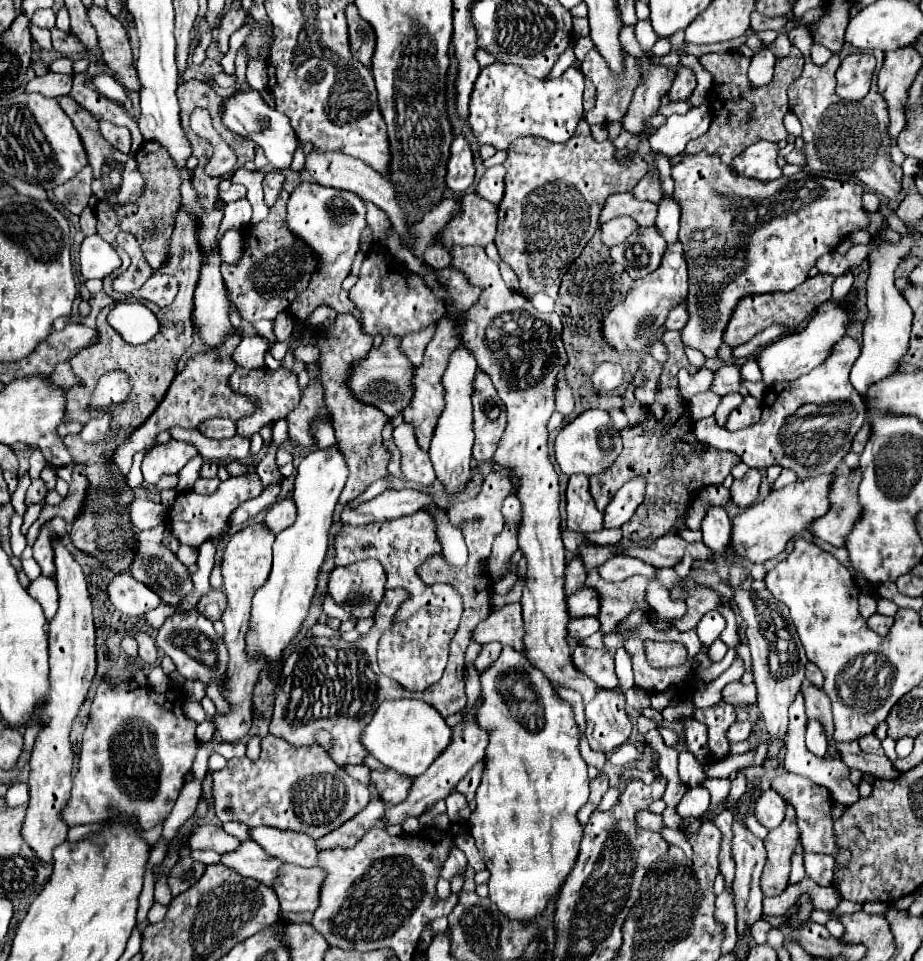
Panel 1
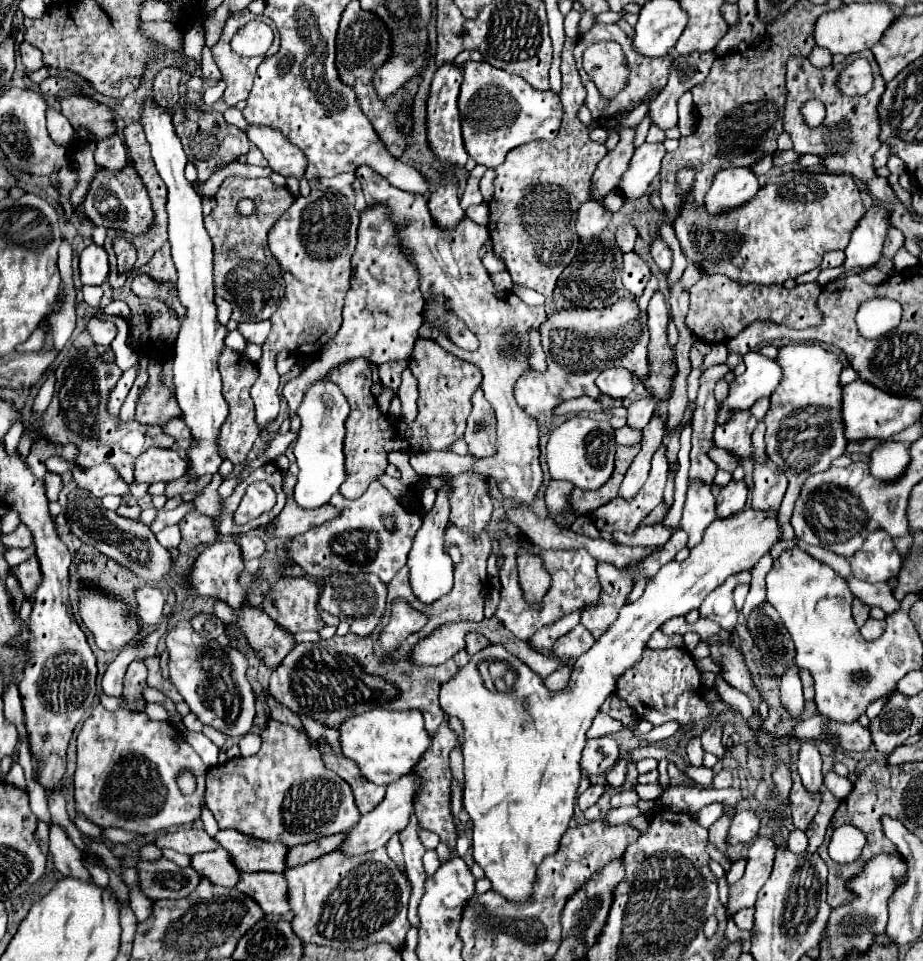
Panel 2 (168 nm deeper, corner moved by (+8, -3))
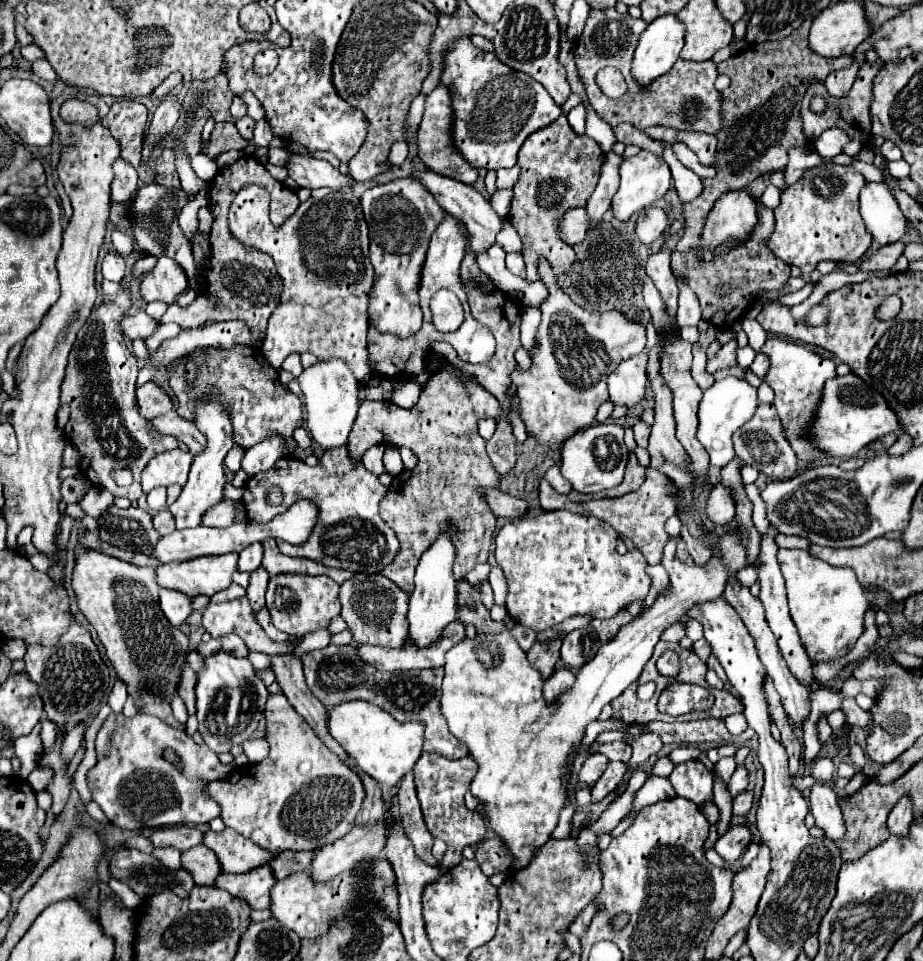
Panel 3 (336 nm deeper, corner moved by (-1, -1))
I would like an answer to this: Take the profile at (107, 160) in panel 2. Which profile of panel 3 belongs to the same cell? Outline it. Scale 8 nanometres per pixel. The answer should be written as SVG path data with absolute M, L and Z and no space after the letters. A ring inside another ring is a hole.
M122 157L116 159L116 163L112 163L112 171L114 171L114 179L112 179L112 201L126 203L134 195L134 191L138 189L138 173Z

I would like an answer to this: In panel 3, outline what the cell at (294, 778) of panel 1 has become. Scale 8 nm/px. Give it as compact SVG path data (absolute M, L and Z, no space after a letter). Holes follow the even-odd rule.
M284 695L268 697L264 707L264 719L270 755L260 763L236 767L224 779L212 781L208 785L210 795L222 807L220 817L226 823L226 827L236 829L240 835L272 853L282 853L288 849L320 849L350 833L364 799L364 787L360 777L316 737L314 729L296 713L296 709L288 703Z

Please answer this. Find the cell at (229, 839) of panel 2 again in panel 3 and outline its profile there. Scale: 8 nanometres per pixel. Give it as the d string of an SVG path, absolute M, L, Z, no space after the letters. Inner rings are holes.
M226 827L220 833L206 831L204 845L218 855L220 865L226 873L252 871L252 867L262 867L268 865L272 859L276 859L276 855L264 851L262 847L256 847L256 843L244 839L230 827Z

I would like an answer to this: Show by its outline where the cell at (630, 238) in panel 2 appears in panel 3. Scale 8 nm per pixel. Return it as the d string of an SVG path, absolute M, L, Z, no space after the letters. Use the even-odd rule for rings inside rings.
M648 207L640 211L636 221L636 235L642 243L652 245L668 227L668 215L660 207Z

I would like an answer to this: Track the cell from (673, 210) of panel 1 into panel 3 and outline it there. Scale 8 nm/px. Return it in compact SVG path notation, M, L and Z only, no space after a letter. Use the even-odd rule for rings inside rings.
M676 277L676 283L680 283L680 297L678 297L678 315L676 323L680 327L686 325L698 325L700 321L700 303L696 303L694 291L688 287L688 283L680 277Z

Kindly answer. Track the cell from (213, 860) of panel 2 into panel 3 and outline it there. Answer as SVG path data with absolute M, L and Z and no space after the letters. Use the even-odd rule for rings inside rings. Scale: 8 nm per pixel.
M192 847L182 853L182 867L188 869L196 881L196 885L214 885L216 875L224 873L220 871L220 863L208 847Z

